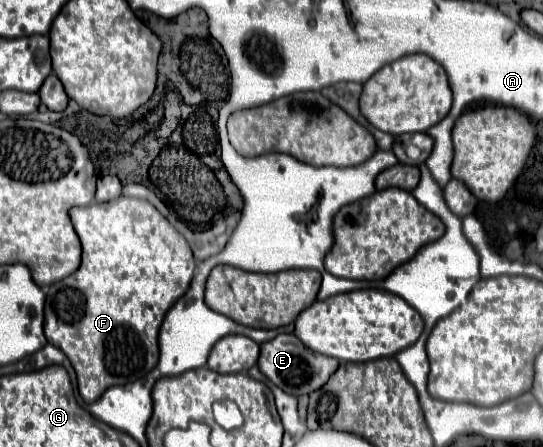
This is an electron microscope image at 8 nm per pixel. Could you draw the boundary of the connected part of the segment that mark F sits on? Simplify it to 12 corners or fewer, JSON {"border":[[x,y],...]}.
{"border":[[144,199],[72,207],[44,335],[86,403],[158,363],[196,263]]}

